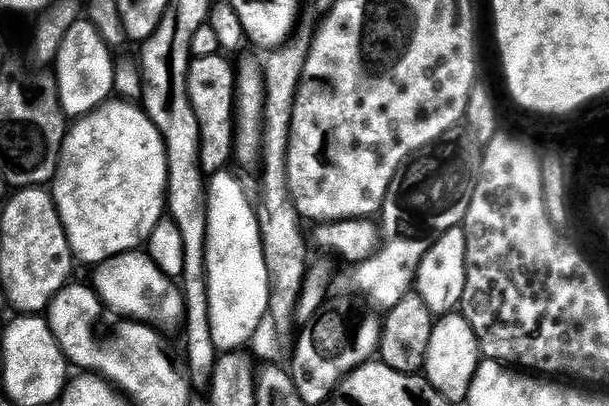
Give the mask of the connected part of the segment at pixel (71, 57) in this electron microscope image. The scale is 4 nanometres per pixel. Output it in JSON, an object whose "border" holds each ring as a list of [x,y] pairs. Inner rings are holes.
{"border":[[[82,20],[63,36],[63,44],[57,53],[55,77],[57,79],[57,95],[61,98],[61,107],[70,119],[76,120],[82,114],[89,114],[98,106],[110,101],[114,93],[113,67],[114,51],[105,43],[103,36],[88,20]]]}

